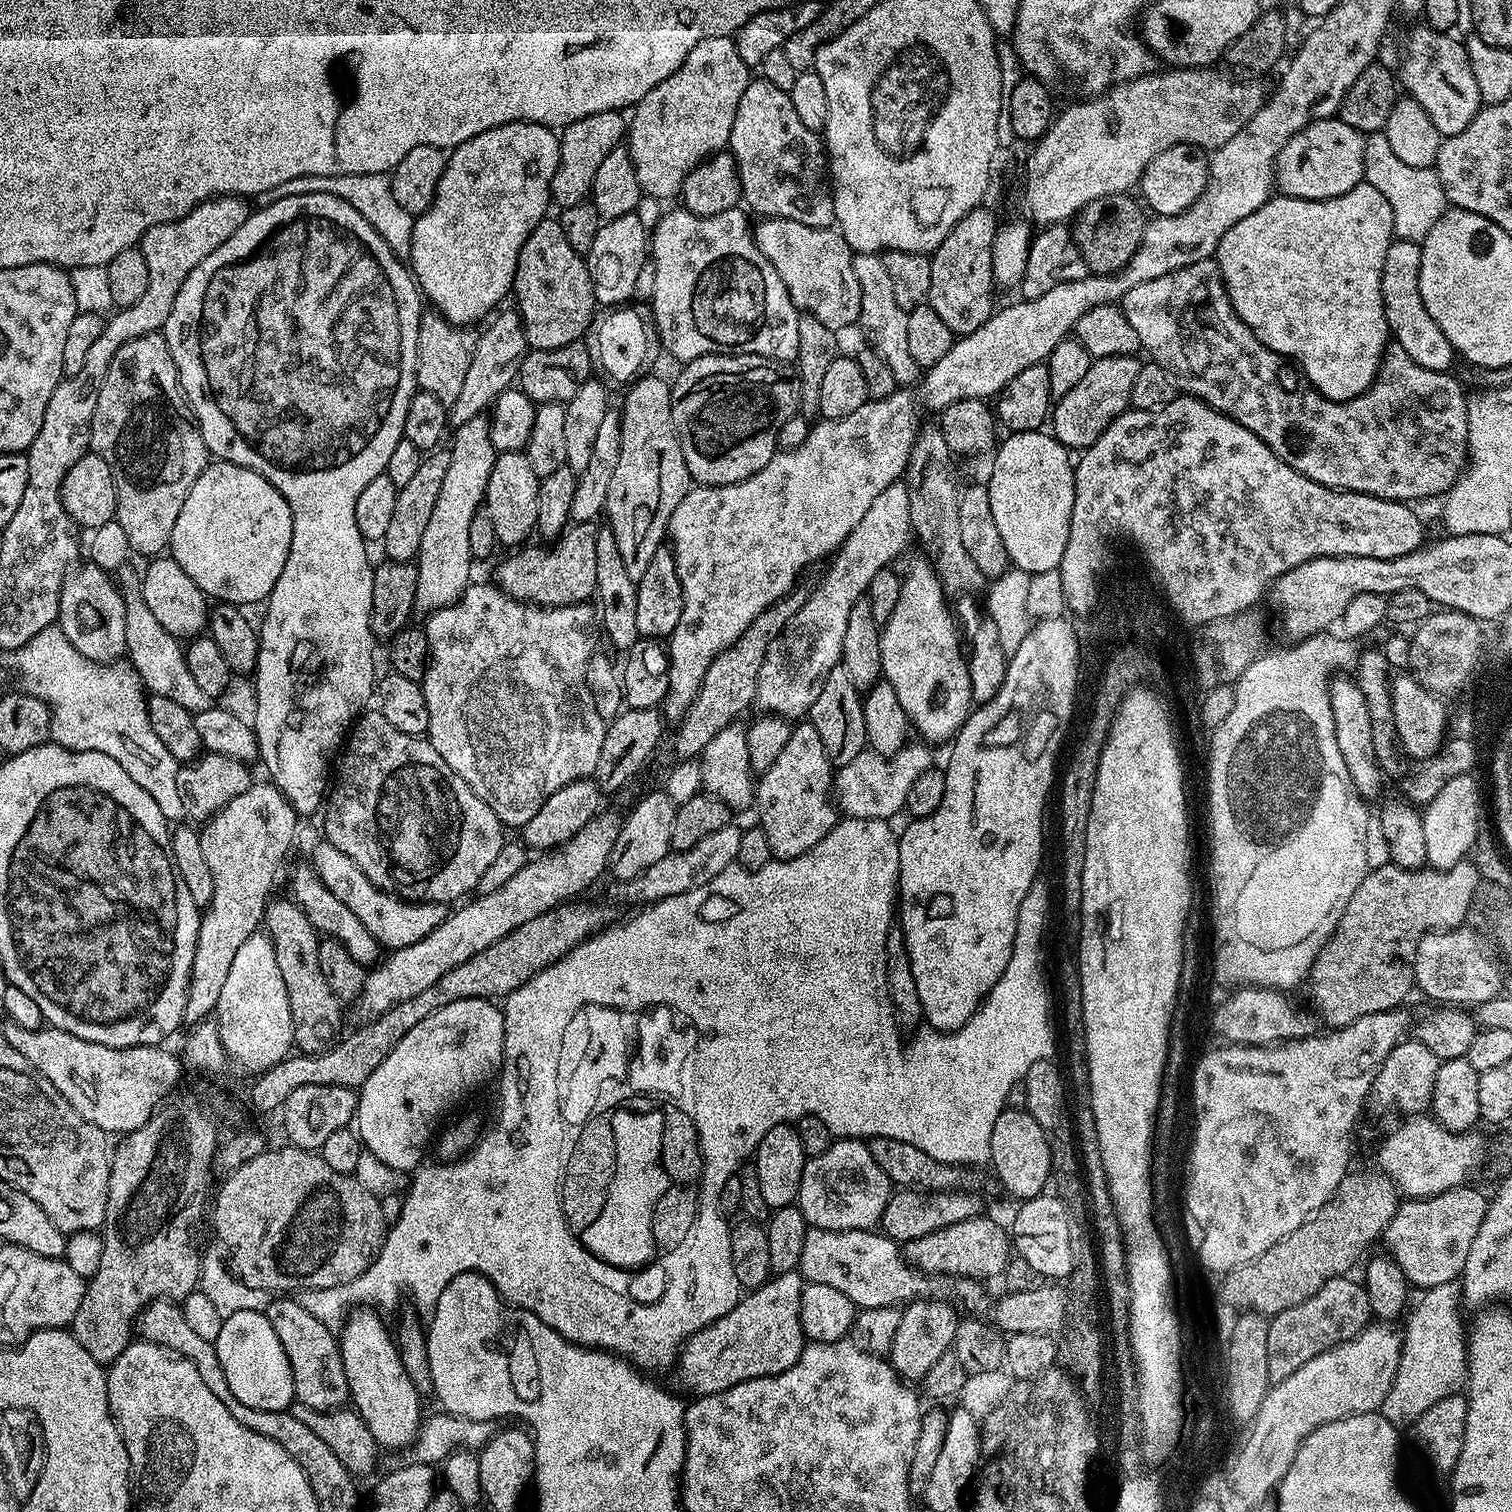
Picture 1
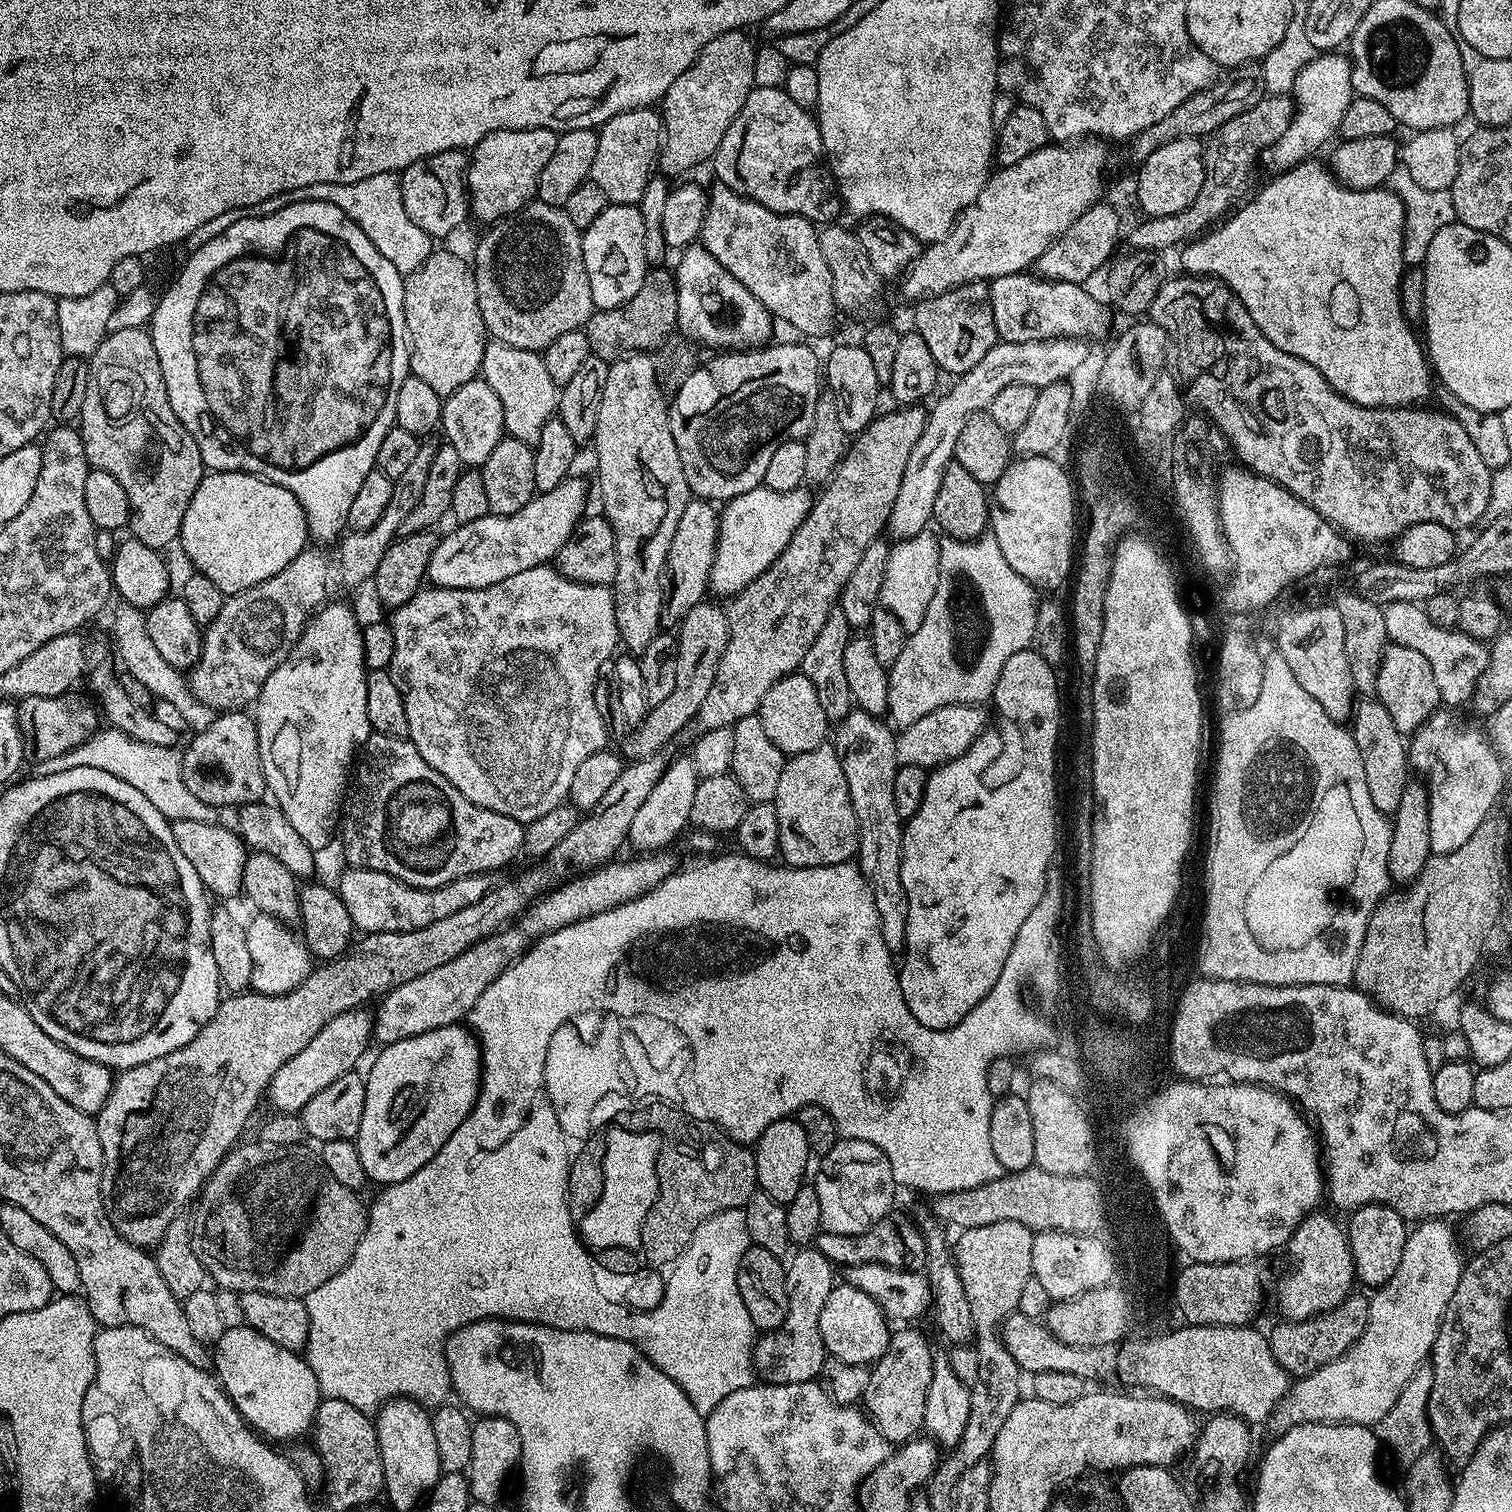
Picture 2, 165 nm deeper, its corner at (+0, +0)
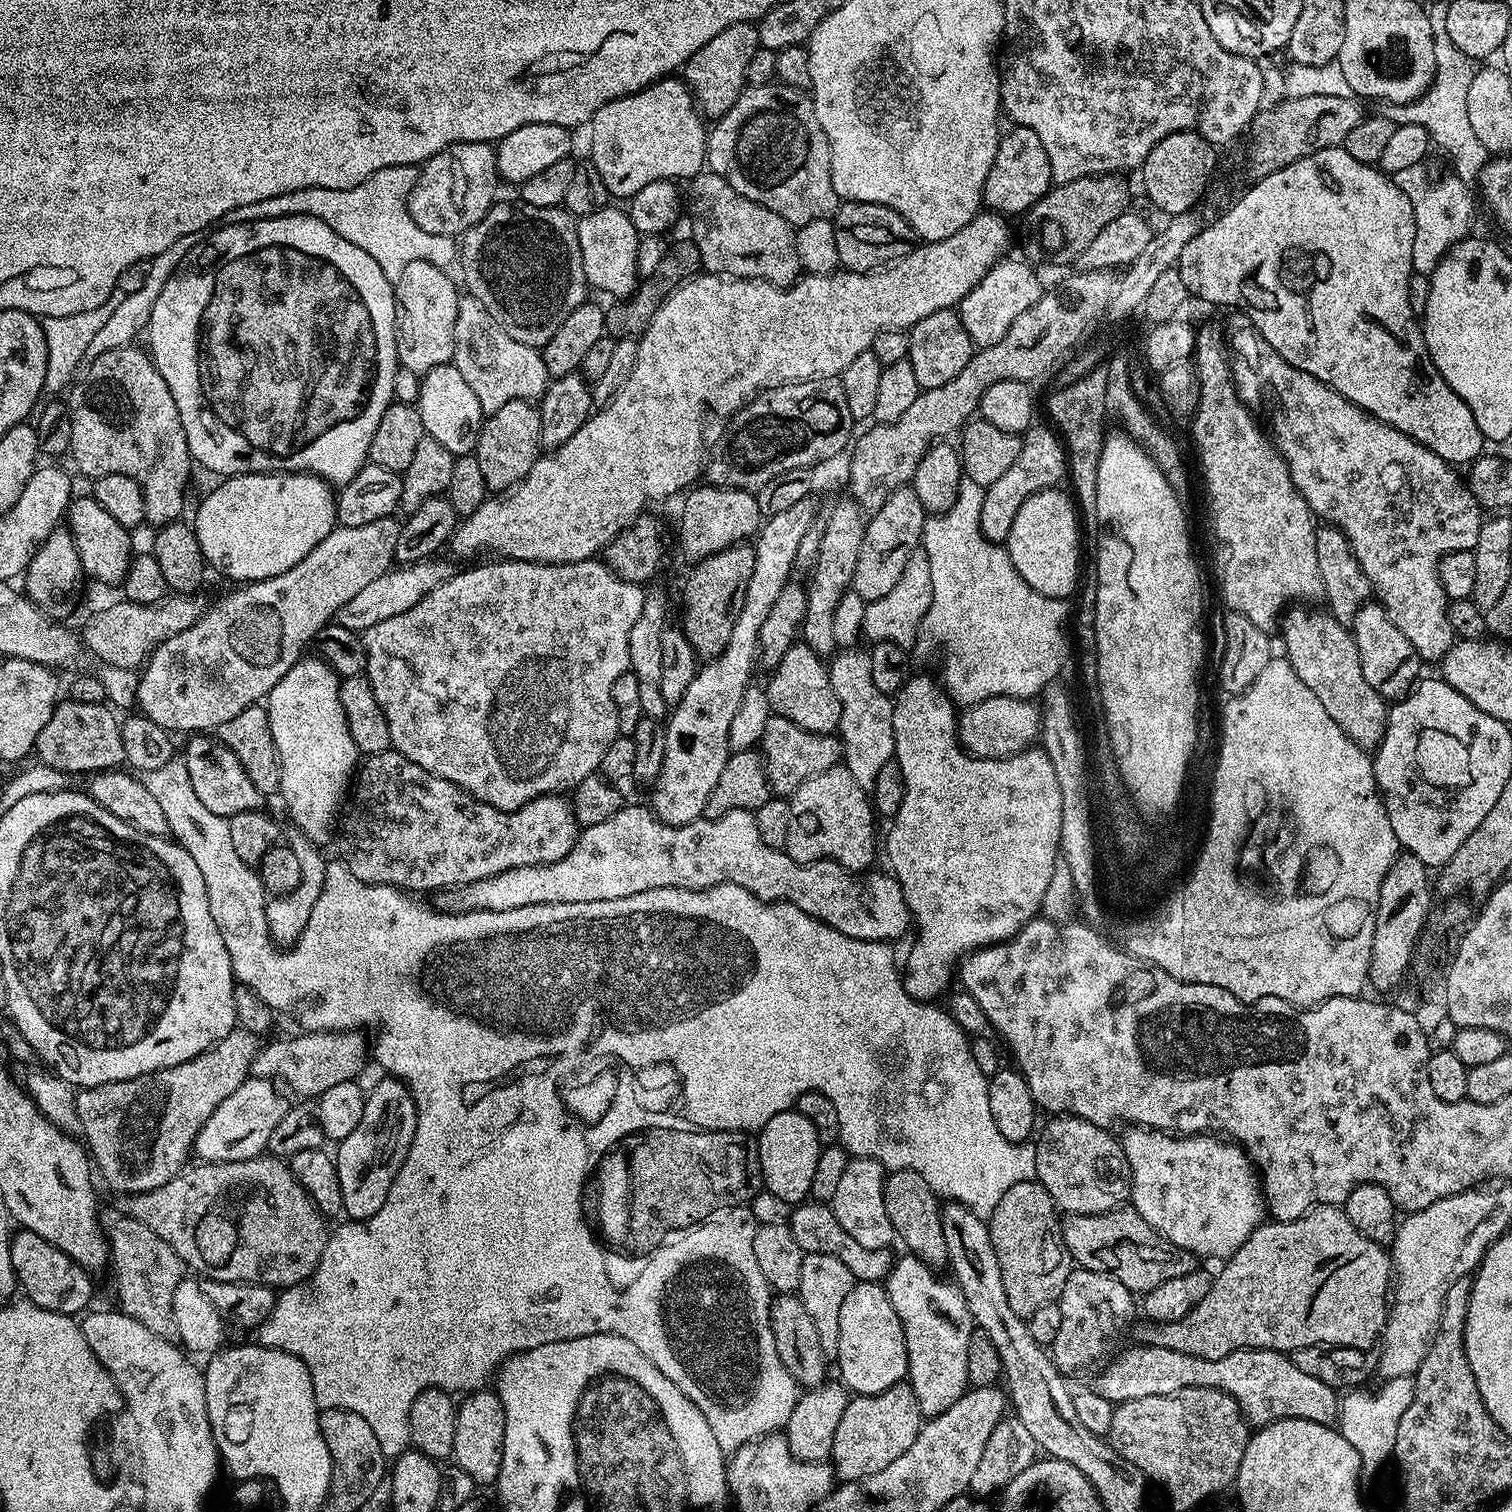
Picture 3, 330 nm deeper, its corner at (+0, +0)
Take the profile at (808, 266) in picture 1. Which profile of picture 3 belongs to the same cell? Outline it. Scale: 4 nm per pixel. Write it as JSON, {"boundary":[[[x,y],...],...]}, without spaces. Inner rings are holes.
{"boundary":[[[701,170],[697,176],[691,177],[689,184],[692,185],[689,186],[688,192],[686,188],[686,216],[692,219],[690,238],[698,246],[701,265],[709,273],[723,274],[728,278],[742,280],[766,280],[770,284],[781,286],[796,283],[802,269],[796,249],[796,233],[793,225],[786,222],[786,218],[738,194],[738,190],[734,190],[734,186],[726,182],[726,178],[722,178],[711,170]]]}

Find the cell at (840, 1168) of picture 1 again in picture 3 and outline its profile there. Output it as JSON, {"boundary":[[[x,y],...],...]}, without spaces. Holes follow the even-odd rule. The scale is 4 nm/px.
{"boundary":[[[870,1156],[849,1159],[839,1182],[838,1191],[834,1193],[834,1198],[830,1201],[834,1218],[838,1218],[842,1230],[846,1230],[846,1234],[854,1237],[854,1242],[858,1242],[858,1246],[866,1246],[866,1250],[888,1248],[891,1240],[894,1240],[890,1214],[886,1214],[884,1201],[885,1175],[885,1168]]]}

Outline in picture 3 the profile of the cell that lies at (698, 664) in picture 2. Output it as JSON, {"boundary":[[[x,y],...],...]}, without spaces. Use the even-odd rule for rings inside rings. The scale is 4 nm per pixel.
{"boundary":[[[751,543],[732,544],[718,554],[710,554],[705,560],[695,561],[692,573],[684,584],[684,624],[682,631],[695,650],[697,657],[721,656],[728,645],[736,618],[742,610],[746,586],[750,574],[754,574],[756,549]]]}

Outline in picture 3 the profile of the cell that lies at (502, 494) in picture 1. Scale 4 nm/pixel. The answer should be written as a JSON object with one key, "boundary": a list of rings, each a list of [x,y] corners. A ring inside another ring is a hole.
{"boundary":[[[511,400],[502,410],[491,413],[480,427],[474,455],[478,466],[482,466],[482,478],[486,478],[489,493],[503,494],[522,482],[542,455],[539,407],[526,400]]]}

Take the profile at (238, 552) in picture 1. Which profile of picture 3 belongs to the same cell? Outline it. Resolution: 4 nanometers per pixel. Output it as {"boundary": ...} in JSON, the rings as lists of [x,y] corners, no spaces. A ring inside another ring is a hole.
{"boundary":[[[251,472],[248,476],[229,476],[221,479],[219,483],[220,485],[197,506],[194,527],[204,555],[205,565],[212,567],[213,564],[222,575],[229,576],[232,580],[240,580],[236,582],[269,580],[278,574],[286,574],[286,570],[298,566],[298,562],[302,562],[302,558],[306,558],[306,554],[310,554],[310,550],[314,550],[314,546],[318,546],[318,542],[322,542],[322,538],[326,538],[326,534],[330,534],[333,528],[337,527],[336,496],[328,481],[322,480],[318,476],[307,472]]]}

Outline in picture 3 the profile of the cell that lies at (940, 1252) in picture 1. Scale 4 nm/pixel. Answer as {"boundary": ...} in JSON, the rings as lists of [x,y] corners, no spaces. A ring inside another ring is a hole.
{"boundary":[[[1026,1178],[1017,1184],[1009,1184],[987,1222],[1010,1310],[1027,1318],[1041,1306],[1059,1301],[1066,1278],[1074,1271],[1074,1261],[1062,1238],[1062,1220],[1056,1204],[1040,1181]]]}

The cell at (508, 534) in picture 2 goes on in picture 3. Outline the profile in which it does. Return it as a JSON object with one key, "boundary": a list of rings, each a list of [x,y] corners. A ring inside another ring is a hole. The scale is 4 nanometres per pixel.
{"boundary":[[[429,558],[416,564],[396,566],[386,574],[382,574],[382,578],[374,578],[374,582],[368,583],[354,598],[350,598],[350,602],[346,602],[346,606],[342,606],[342,610],[334,617],[335,623],[351,632],[363,634],[366,630],[370,630],[370,626],[378,626],[378,622],[394,618],[394,614],[406,614],[410,606],[426,598],[430,590],[442,586],[442,582],[446,582],[454,575],[454,568],[440,559]]]}

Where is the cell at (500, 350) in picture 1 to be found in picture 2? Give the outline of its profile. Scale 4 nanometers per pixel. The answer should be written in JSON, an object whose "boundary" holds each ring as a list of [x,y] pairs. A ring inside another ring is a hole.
{"boundary":[[[432,442],[421,443],[418,454],[410,462],[410,467],[397,480],[392,481],[390,502],[383,511],[382,518],[378,518],[378,522],[374,522],[370,530],[349,531],[341,535],[335,545],[336,552],[324,553],[320,549],[323,547],[320,546],[305,547],[304,551],[298,554],[298,558],[294,558],[294,562],[290,562],[286,570],[278,570],[274,578],[266,578],[266,582],[258,586],[250,586],[250,590],[233,592],[225,599],[222,610],[218,610],[218,618],[214,618],[203,629],[204,641],[200,651],[200,661],[190,672],[192,692],[202,702],[206,702],[206,706],[217,710],[240,710],[251,705],[259,696],[266,678],[270,678],[273,670],[287,658],[292,647],[298,642],[312,613],[329,603],[335,597],[332,596],[335,592],[340,592],[343,588],[356,588],[359,584],[367,585],[371,581],[372,575],[378,570],[378,562],[382,562],[382,554],[386,554],[393,540],[401,535],[402,522],[406,520],[410,510],[418,506],[418,498],[422,498],[422,490],[426,490],[430,462],[434,462],[434,454],[437,450],[435,443],[428,443]]]}

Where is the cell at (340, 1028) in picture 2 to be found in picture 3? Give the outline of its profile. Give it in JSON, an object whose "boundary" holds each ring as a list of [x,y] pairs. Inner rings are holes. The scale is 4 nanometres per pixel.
{"boundary":[[[245,1080],[242,1086],[238,1086],[238,1090],[234,1090],[234,1094],[222,1100],[214,1114],[210,1114],[210,1118],[202,1126],[194,1145],[195,1159],[205,1164],[217,1164],[242,1162],[265,1155],[270,1134],[274,1134],[274,1126],[282,1122],[290,1107],[289,1101],[284,1101],[283,1095],[285,1093],[271,1080]]]}

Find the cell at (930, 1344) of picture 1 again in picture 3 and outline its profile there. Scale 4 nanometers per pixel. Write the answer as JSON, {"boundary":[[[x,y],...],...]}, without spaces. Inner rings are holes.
{"boundary":[[[907,1382],[895,1384],[890,1390],[884,1390],[877,1396],[853,1395],[849,1399],[846,1410],[842,1414],[842,1422],[838,1422],[838,1430],[834,1430],[834,1446],[830,1457],[830,1465],[836,1471],[837,1481],[859,1482],[870,1478],[870,1474],[878,1474],[878,1470],[886,1470],[894,1458],[906,1454],[910,1446],[914,1446],[914,1438],[918,1438],[922,1427],[922,1417],[918,1410],[918,1398],[914,1398],[912,1385]]]}

